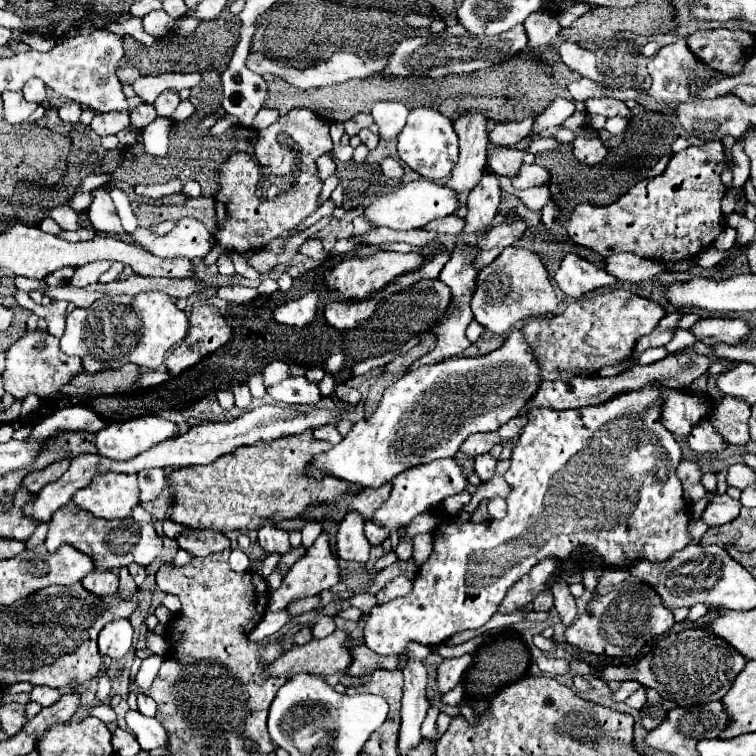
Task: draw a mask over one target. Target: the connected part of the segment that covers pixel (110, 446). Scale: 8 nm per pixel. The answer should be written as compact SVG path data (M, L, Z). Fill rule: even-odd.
M143 415L121 423L109 423L105 429L95 433L95 447L101 457L125 461L175 435L175 423L157 415Z

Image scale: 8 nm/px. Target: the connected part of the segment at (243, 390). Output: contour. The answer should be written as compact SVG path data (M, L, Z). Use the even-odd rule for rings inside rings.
M247 383L237 385L237 387L233 389L233 393L235 393L235 405L237 405L237 407L247 407L247 405L251 403L251 399L253 399Z

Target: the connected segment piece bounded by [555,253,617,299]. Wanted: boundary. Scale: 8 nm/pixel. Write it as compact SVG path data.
M567 253L555 273L555 283L565 295L577 299L583 293L593 291L597 287L613 285L617 283L617 279L609 275L605 269L599 269L593 263L585 261L583 257L575 253Z

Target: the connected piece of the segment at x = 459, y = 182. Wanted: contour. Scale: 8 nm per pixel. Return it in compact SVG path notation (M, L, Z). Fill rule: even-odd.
M471 111L457 117L453 123L459 135L461 153L445 187L453 189L457 195L469 195L473 187L479 185L485 171L485 155L489 143L487 117L479 111Z

